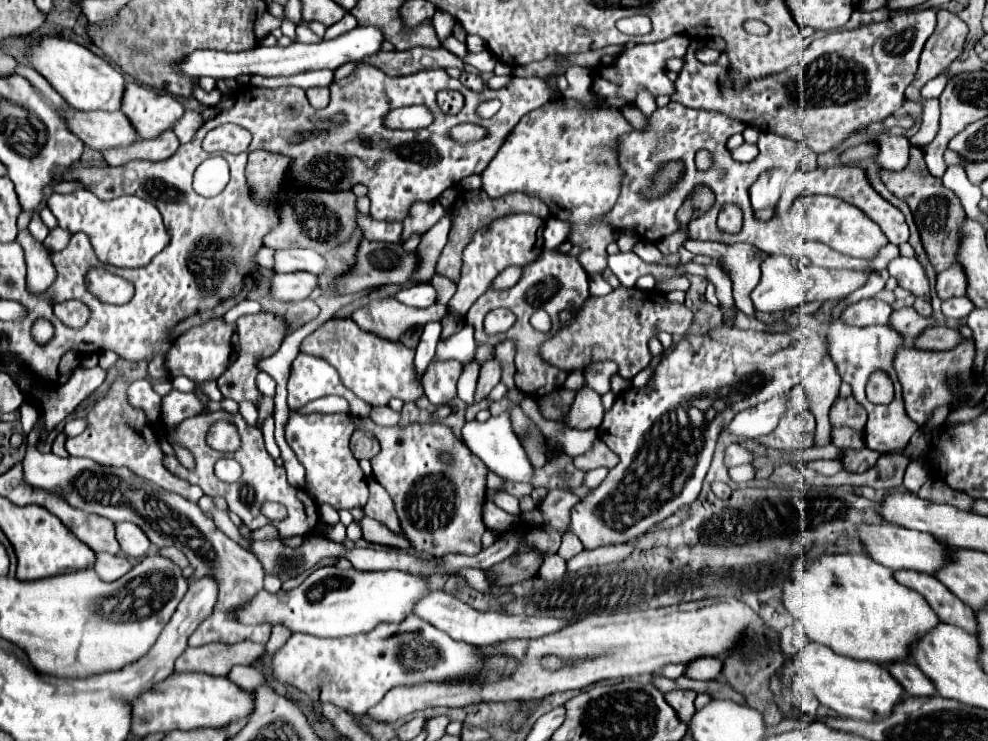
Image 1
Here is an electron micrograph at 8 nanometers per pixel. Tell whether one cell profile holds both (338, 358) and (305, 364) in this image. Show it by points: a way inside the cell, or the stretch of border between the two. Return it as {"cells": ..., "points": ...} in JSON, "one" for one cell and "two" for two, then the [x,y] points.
{"cells":"two","points":[[301,352],[306,352],[308,355],[313,355],[327,361],[338,372],[342,385],[352,391],[356,397],[369,403],[371,406]]}

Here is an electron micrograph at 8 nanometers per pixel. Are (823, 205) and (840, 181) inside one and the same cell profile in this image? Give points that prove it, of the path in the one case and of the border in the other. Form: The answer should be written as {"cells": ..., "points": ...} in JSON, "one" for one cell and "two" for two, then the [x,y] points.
{"cells":"two","points":[[797,197],[800,195],[829,195],[842,199],[842,201],[846,201],[846,203],[856,207]]}

